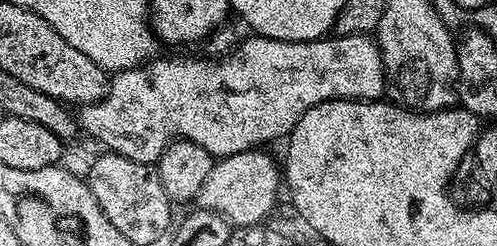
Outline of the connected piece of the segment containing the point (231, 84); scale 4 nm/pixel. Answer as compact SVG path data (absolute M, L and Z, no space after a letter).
M255 34L249 35L249 40L244 40L240 45L233 47L227 54L221 55L220 60L160 60L153 58L138 68L127 68L125 72L117 72L111 77L108 85L108 93L102 97L97 104L85 104L79 109L78 124L88 136L93 136L103 147L110 152L116 152L120 156L130 158L134 162L155 165L160 159L169 144L174 140L189 140L202 150L206 150L213 158L223 158L233 156L239 152L250 152L259 149L261 146L268 146L271 140L283 141L294 130L296 123L314 106L318 106L327 100L378 100L385 95L384 87L384 67L380 57L380 45L376 43L371 35L363 36L337 36L329 35L323 40L307 40L306 42L286 42L285 40L275 40Z

